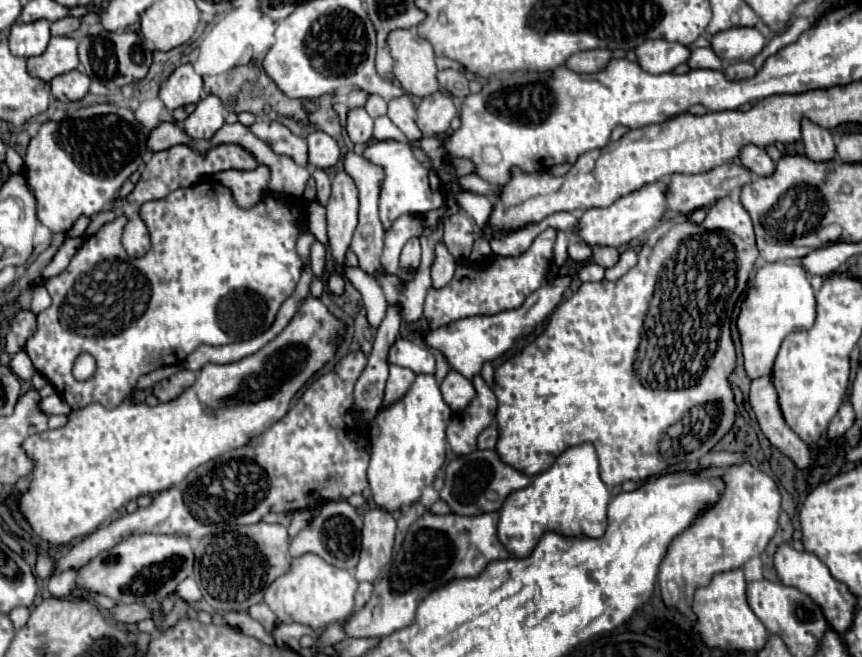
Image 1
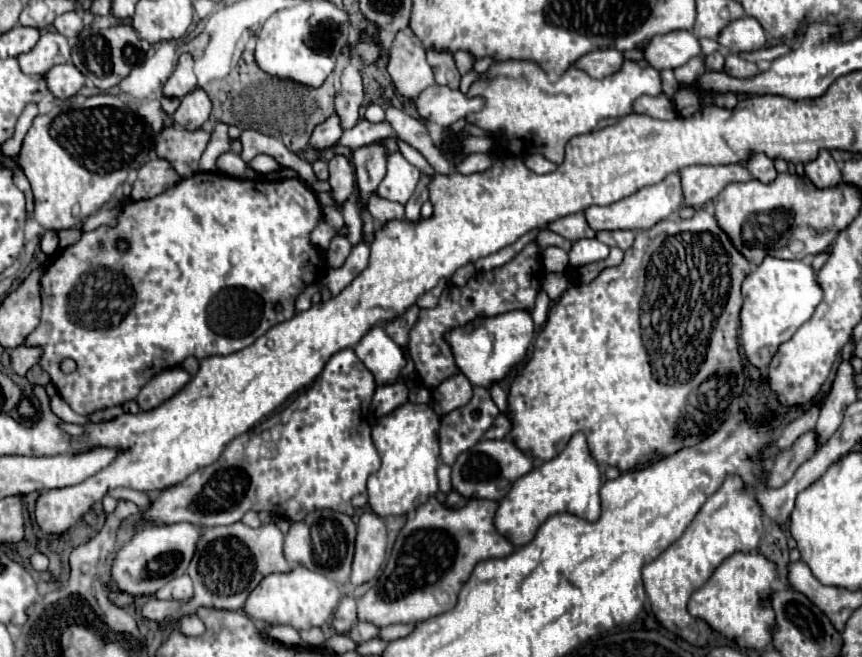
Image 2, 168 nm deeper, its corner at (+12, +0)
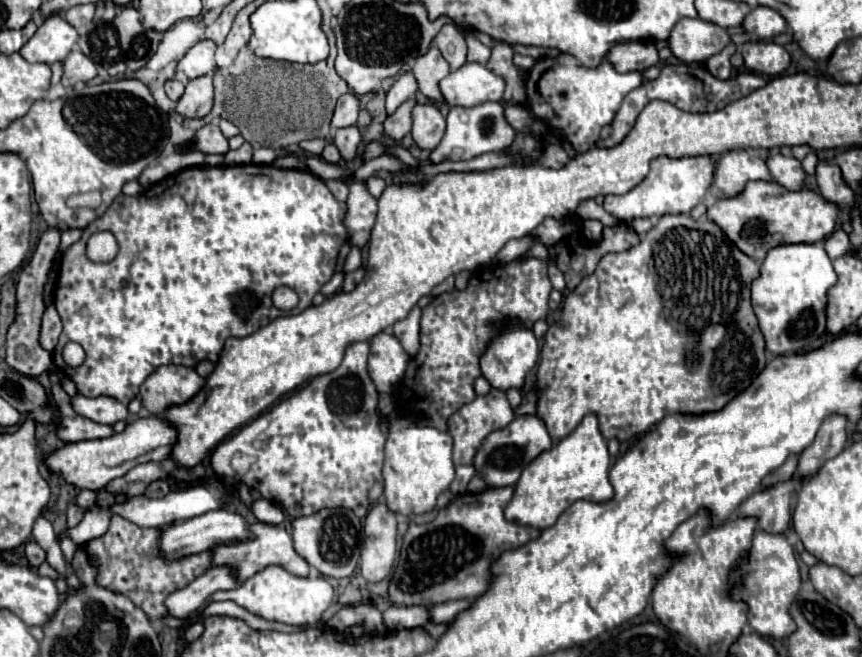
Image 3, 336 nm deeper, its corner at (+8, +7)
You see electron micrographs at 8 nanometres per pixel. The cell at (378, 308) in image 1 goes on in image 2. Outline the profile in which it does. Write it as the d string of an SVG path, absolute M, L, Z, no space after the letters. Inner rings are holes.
M373 325L369 333L355 345L357 357L375 375L377 385L397 381L397 375L407 365L405 351L385 333L381 325Z

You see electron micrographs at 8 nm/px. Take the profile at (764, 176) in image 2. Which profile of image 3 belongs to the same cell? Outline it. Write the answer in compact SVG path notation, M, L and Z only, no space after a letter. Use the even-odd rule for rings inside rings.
M781 154L771 156L767 160L767 166L771 170L771 176L777 184L781 184L787 190L801 190L805 186L805 170L801 168L801 160L797 158L785 158Z

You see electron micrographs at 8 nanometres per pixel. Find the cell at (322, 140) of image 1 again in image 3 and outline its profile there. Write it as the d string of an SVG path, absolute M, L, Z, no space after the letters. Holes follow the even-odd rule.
M351 92L343 94L343 96L337 100L337 108L335 108L331 126L333 126L333 128L345 128L345 126L357 124L359 110L361 110L361 100L359 100L359 96L357 96L357 94L351 94Z

